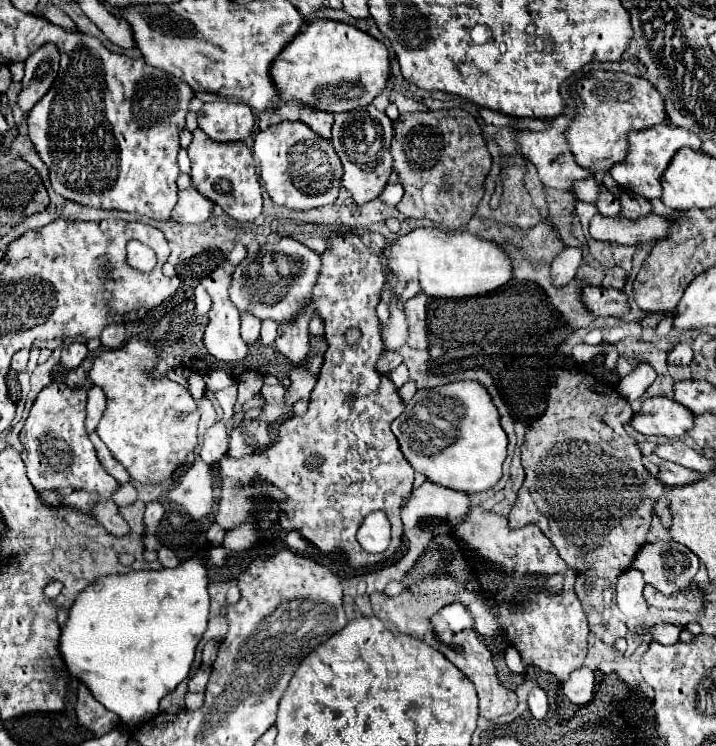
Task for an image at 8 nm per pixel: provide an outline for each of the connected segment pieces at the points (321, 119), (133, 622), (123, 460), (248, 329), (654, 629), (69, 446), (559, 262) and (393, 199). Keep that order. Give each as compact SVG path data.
M301 107L299 121L303 121L307 127L311 127L323 139L331 139L331 127L333 127L333 115L331 113L313 111L311 107Z
M195 557L183 561L175 569L101 575L77 595L69 609L69 619L61 627L59 655L65 661L69 675L81 681L101 705L117 713L125 729L155 717L159 713L161 697L171 693L191 669L195 647L207 629L209 615L205 565L207 557Z
M135 337L117 351L103 351L89 371L93 383L101 387L107 397L97 435L109 447L113 459L127 469L133 481L151 485L163 483L199 445L199 409L195 399L185 387L169 377L151 379L147 373L155 363L157 357L153 347Z
M241 313L241 337L247 345L251 345L259 339L259 327L261 327L261 321L255 315Z
M655 623L651 625L651 629L643 629L643 633L649 633L651 639L659 641L659 643L677 643L679 641L679 633L681 629L669 623Z
M53 383L45 387L37 395L31 413L19 433L19 439L23 443L21 459L27 467L27 477L37 491L73 487L97 493L101 501L93 507L93 517L97 517L97 521L111 535L123 537L129 535L129 525L121 519L117 505L111 501L111 495L117 491L119 483L103 469L95 455L95 447L89 441L89 435L85 431L85 403L85 389L69 389L63 383Z
M565 247L555 257L555 261L551 265L553 287L565 287L565 285L569 285L575 279L581 261L583 261L583 257L581 257L581 249L579 247Z
M389 183L389 187L385 187L385 191L381 193L381 201L387 203L387 205L397 205L403 197L403 185L401 183Z

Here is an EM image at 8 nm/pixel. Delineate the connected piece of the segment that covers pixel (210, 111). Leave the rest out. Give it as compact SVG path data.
M205 103L197 113L199 129L213 141L243 141L251 135L255 117L245 103Z

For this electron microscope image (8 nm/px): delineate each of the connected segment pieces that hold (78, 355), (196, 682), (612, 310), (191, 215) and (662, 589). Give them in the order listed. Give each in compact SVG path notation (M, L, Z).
M69 343L61 351L61 365L65 369L75 369L87 357L87 347L83 343Z
M201 665L201 669L191 677L189 681L189 691L205 691L205 685L209 681L209 675L211 675L211 667L209 665Z
M595 285L583 287L581 301L595 317L609 317L609 315L617 317L631 311L627 295L611 287L595 287Z
M193 187L179 191L179 201L171 213L171 219L177 223L203 223L211 217L213 203L197 193Z
M655 539L637 551L633 567L643 573L647 585L663 595L671 595L695 577L699 559L685 545Z

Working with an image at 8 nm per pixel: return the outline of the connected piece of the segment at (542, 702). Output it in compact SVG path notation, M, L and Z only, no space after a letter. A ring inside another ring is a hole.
M535 687L535 689L529 691L527 703L529 703L529 711L531 711L531 715L535 719L543 719L545 717L545 713L549 709L549 703L547 703L547 695L545 695L545 691L541 687Z

